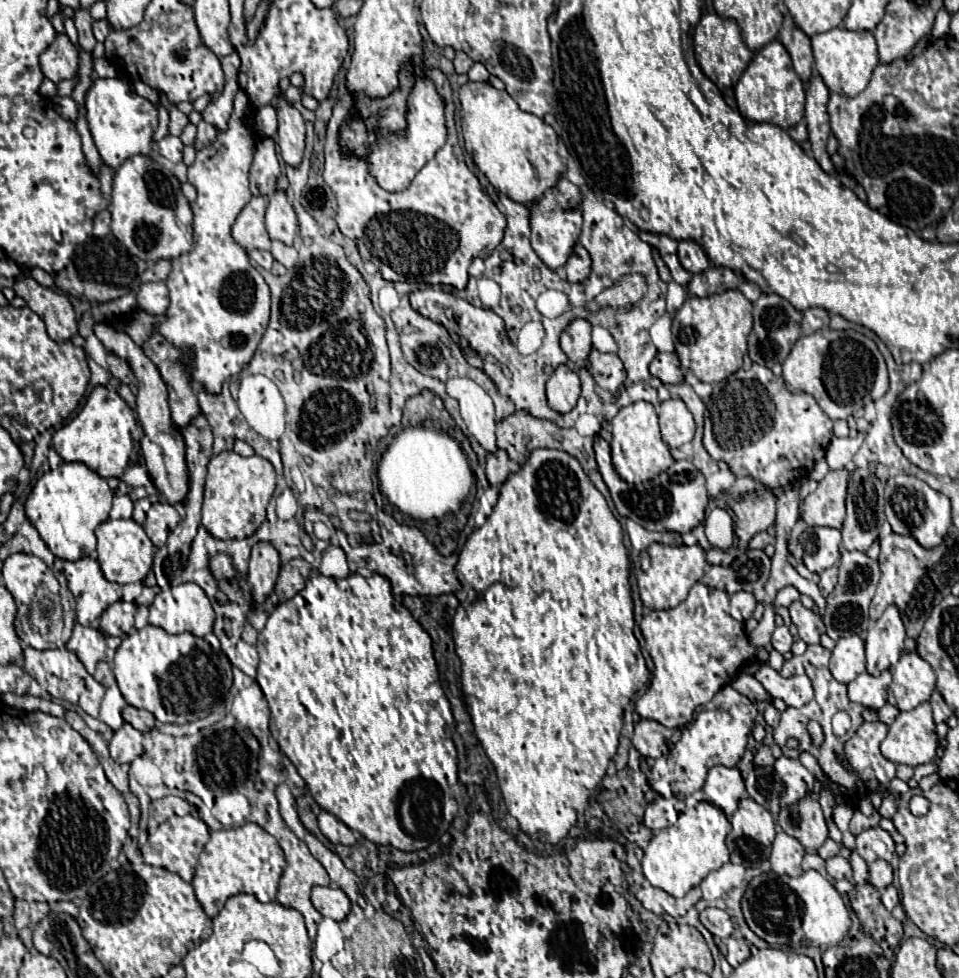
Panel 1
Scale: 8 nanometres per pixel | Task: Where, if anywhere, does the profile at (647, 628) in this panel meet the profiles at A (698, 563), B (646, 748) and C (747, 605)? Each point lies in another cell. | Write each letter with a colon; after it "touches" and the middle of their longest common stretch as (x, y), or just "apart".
A: touches (678, 603)
B: touches (658, 722)
C: touches (735, 619)

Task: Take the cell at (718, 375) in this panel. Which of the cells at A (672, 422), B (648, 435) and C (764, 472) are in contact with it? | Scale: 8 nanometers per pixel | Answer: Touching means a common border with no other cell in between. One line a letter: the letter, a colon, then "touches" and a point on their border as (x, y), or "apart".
A: apart
B: apart
C: touches (726, 377)

